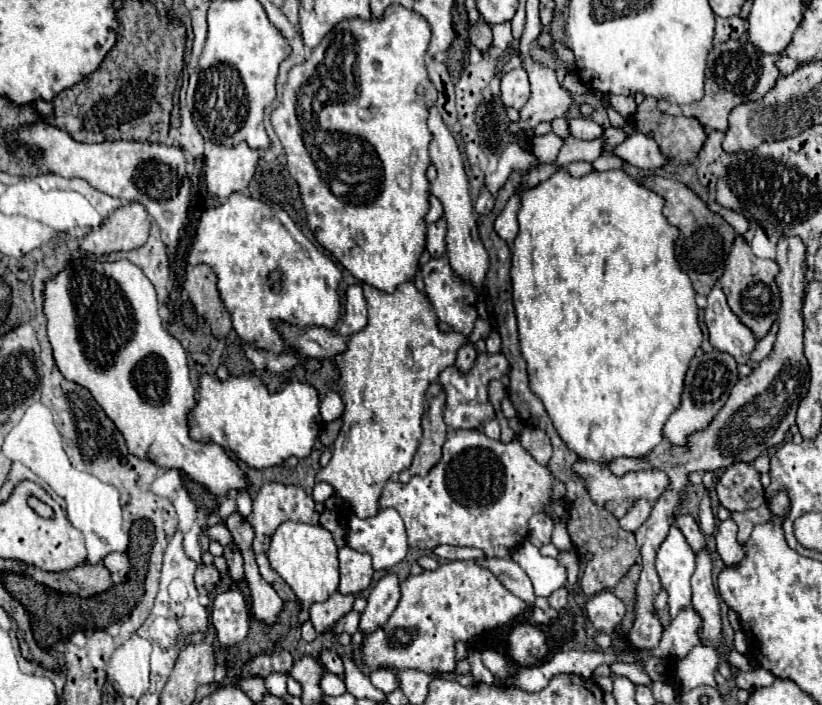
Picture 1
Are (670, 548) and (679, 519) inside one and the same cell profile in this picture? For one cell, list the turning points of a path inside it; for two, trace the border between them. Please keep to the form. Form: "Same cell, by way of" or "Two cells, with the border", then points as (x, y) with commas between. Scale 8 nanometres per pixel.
Two cells, with the border (673, 527), (680, 529), (680, 532), (682, 532), (682, 534), (686, 537), (688, 544), (690, 544), (692, 550), (694, 550), (695, 553)

